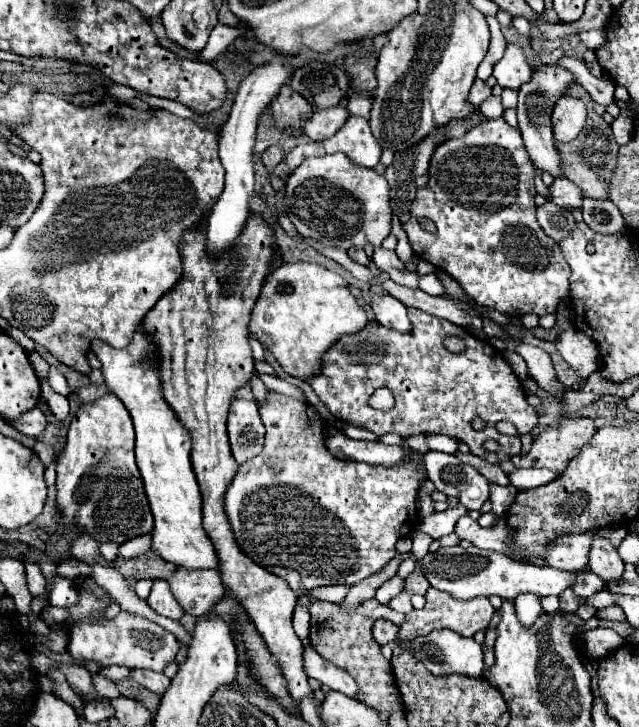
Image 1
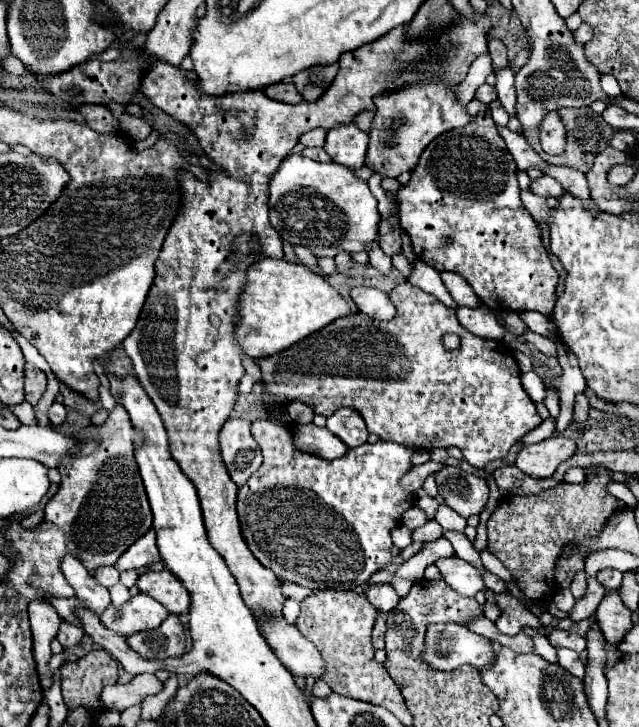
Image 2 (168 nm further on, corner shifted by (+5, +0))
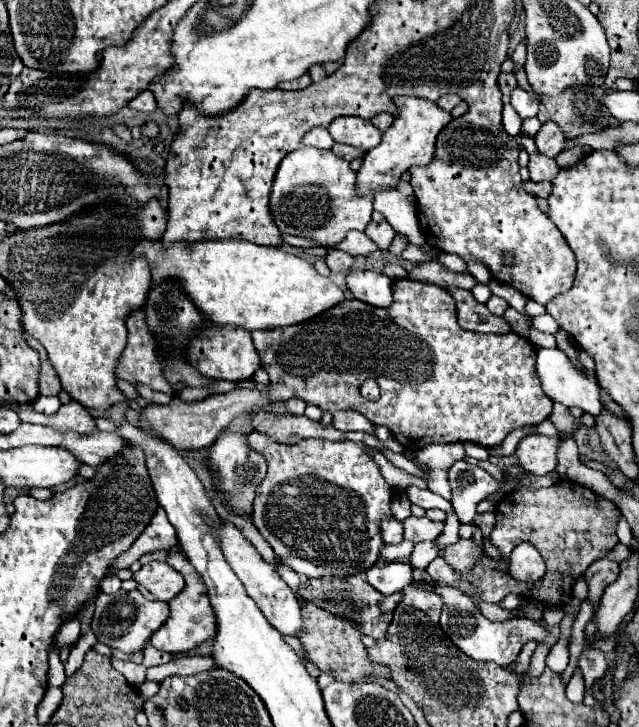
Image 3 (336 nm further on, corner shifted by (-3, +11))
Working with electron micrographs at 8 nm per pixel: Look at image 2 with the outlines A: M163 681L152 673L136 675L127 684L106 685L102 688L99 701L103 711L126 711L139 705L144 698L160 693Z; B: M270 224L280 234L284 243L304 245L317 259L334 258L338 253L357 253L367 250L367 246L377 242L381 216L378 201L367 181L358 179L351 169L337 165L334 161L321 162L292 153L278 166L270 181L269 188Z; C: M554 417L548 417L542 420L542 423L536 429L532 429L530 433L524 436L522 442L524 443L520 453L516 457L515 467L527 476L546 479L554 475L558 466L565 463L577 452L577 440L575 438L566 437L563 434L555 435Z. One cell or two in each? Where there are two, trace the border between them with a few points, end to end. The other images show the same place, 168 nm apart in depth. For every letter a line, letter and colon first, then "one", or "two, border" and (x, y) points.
A: one
B: one
C: two, border (554, 435), (538, 442), (524, 444)

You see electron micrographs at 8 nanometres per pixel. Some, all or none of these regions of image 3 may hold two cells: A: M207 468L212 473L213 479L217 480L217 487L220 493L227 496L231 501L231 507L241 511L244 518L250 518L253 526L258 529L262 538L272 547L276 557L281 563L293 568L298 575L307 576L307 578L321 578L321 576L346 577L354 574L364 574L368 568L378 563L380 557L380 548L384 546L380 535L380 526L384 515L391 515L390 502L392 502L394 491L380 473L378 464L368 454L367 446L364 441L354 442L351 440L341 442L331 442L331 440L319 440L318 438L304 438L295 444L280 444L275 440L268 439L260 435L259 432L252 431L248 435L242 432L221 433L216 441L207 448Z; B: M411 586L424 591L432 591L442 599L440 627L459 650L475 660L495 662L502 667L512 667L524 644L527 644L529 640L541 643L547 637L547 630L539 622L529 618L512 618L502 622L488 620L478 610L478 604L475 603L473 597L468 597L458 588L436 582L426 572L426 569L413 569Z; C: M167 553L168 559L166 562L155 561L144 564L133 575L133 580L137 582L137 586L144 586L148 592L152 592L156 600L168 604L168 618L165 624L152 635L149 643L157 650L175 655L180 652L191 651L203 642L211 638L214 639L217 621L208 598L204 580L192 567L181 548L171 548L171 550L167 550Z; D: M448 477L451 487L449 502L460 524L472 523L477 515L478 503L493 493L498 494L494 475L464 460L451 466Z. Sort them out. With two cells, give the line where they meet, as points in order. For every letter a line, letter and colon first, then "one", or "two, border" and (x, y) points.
A: two, border (247, 435), (246, 443), (256, 450), (266, 463), (265, 475), (252, 501), (250, 517)
B: one
C: two, border (165, 562), (181, 575), (184, 582), (181, 590), (167, 603)
D: one

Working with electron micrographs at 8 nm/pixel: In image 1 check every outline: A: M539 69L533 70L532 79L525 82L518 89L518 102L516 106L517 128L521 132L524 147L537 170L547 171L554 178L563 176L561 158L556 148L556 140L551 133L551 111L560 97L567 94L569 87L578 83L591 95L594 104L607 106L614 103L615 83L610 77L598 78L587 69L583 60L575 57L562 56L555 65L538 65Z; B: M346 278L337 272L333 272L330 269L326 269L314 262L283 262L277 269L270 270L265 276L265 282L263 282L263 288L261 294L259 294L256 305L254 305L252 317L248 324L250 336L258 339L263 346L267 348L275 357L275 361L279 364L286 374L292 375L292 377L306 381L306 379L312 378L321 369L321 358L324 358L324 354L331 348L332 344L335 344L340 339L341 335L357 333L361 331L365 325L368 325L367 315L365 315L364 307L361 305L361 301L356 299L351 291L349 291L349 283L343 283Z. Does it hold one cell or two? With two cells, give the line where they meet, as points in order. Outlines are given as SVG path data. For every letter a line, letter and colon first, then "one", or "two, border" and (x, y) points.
A: two, border (556, 65), (567, 69), (576, 82)
B: one

